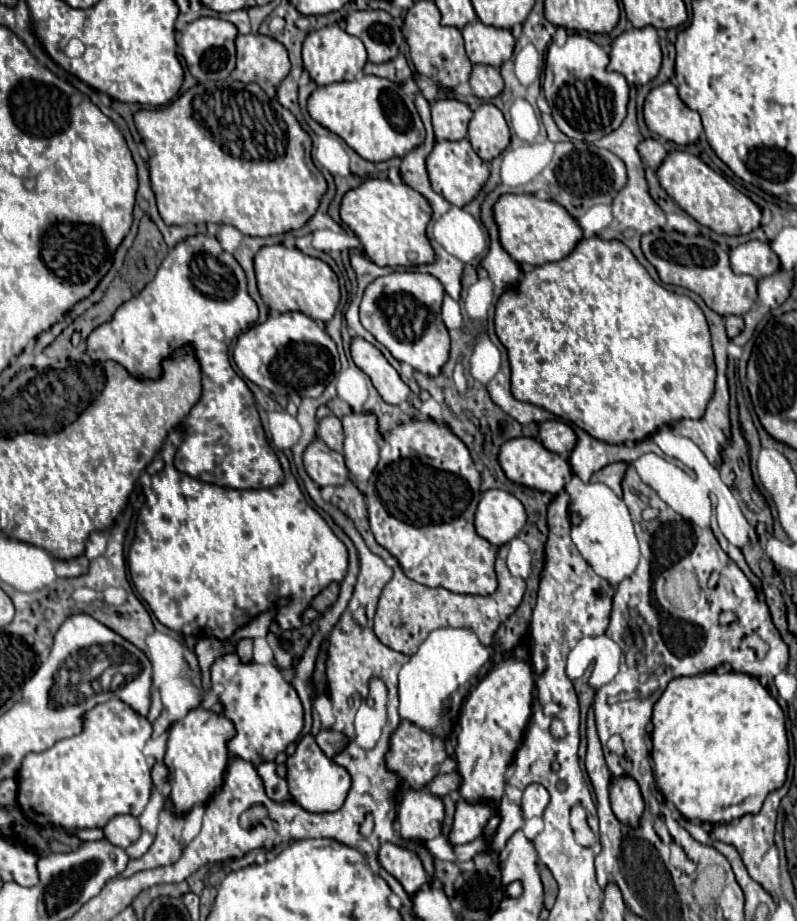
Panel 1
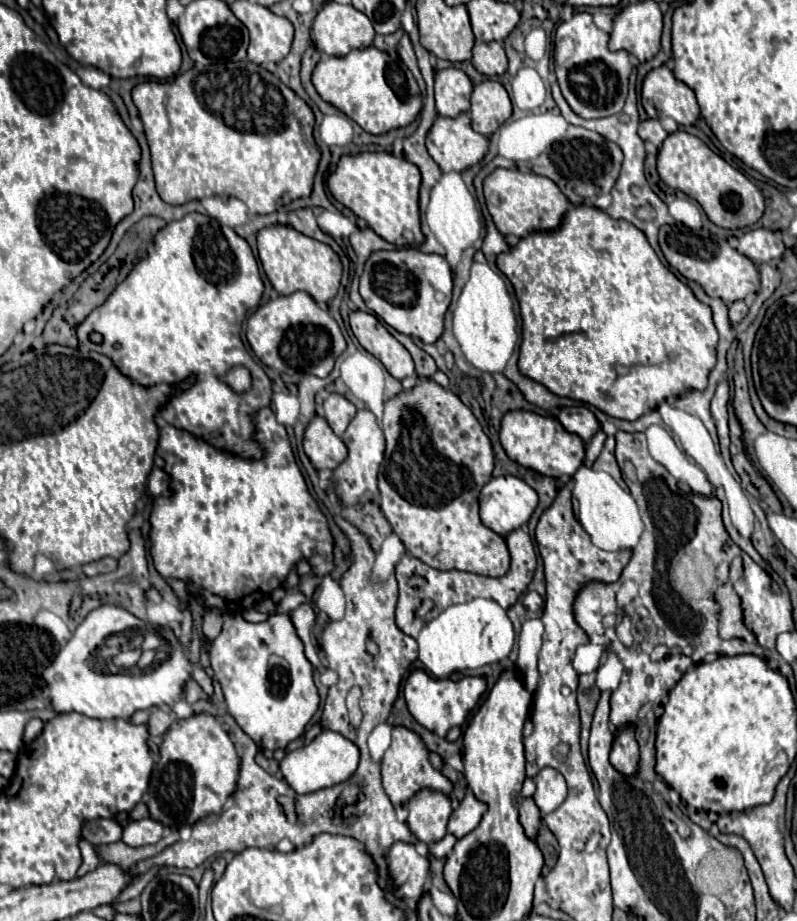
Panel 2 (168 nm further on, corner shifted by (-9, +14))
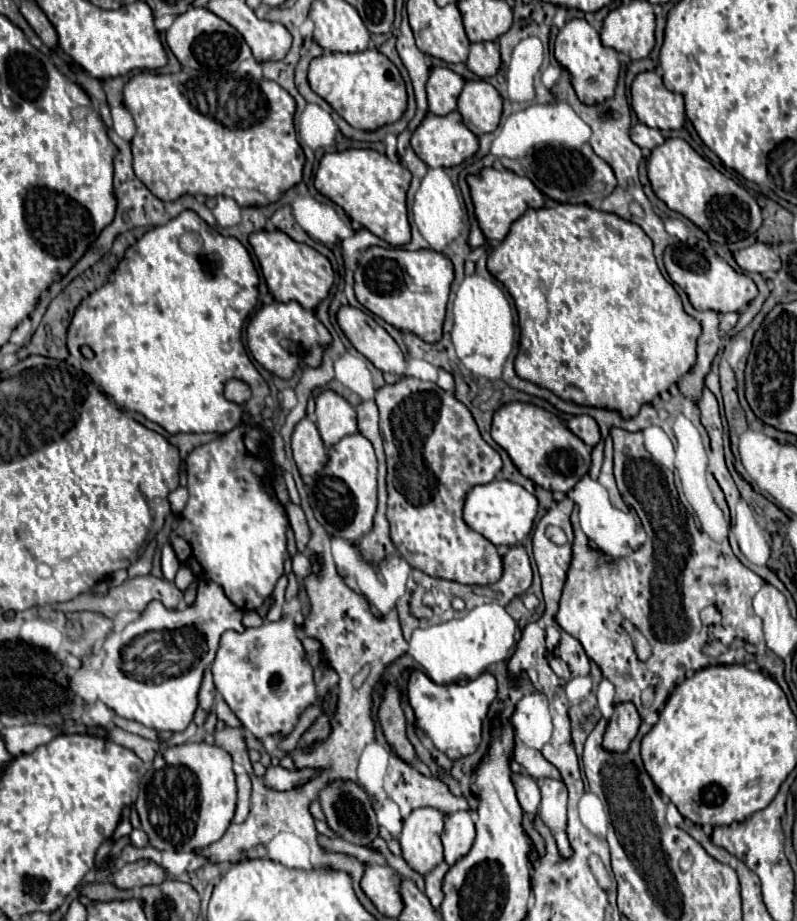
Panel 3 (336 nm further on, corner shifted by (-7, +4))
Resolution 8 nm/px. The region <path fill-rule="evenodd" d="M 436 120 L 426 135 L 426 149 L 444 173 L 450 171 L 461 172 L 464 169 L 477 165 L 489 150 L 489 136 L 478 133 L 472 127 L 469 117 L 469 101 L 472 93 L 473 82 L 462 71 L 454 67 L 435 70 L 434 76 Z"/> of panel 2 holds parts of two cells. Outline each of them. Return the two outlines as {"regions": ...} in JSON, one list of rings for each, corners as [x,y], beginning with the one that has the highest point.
{"regions":[[[[455,66],[435,70],[434,82],[437,114],[453,118],[469,112],[473,82],[464,71]]],[[[469,112],[460,113],[457,117],[448,118],[437,114],[432,127],[426,135],[426,149],[444,173],[450,171],[461,172],[464,169],[477,165],[486,156],[489,145],[489,136],[478,133],[472,127]]]]}

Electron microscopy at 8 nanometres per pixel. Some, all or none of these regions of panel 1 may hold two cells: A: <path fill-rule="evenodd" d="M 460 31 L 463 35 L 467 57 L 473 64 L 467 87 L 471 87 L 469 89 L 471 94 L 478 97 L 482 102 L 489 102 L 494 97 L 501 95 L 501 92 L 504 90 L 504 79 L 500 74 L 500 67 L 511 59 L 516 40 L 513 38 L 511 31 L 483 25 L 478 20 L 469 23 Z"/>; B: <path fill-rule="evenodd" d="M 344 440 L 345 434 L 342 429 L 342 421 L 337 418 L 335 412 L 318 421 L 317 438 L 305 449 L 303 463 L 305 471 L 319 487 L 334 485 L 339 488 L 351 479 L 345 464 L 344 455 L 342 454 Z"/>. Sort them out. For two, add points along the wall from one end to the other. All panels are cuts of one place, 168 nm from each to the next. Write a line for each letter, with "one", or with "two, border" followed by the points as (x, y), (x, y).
A: two, border (473, 64), (488, 64), (499, 68)
B: two, border (317, 438), (320, 438), (333, 450), (341, 452)

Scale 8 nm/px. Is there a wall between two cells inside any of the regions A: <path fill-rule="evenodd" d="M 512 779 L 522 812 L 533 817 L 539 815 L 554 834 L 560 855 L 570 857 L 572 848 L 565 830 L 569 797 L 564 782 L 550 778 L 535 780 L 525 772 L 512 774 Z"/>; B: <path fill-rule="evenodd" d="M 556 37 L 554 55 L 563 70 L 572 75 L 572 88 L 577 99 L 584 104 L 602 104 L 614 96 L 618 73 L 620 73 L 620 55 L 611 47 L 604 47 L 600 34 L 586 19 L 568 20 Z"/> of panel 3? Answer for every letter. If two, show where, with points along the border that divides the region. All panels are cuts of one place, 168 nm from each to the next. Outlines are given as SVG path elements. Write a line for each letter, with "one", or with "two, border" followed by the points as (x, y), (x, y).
A: two, border (537, 780), (536, 784), (540, 791), (538, 814)
B: one

